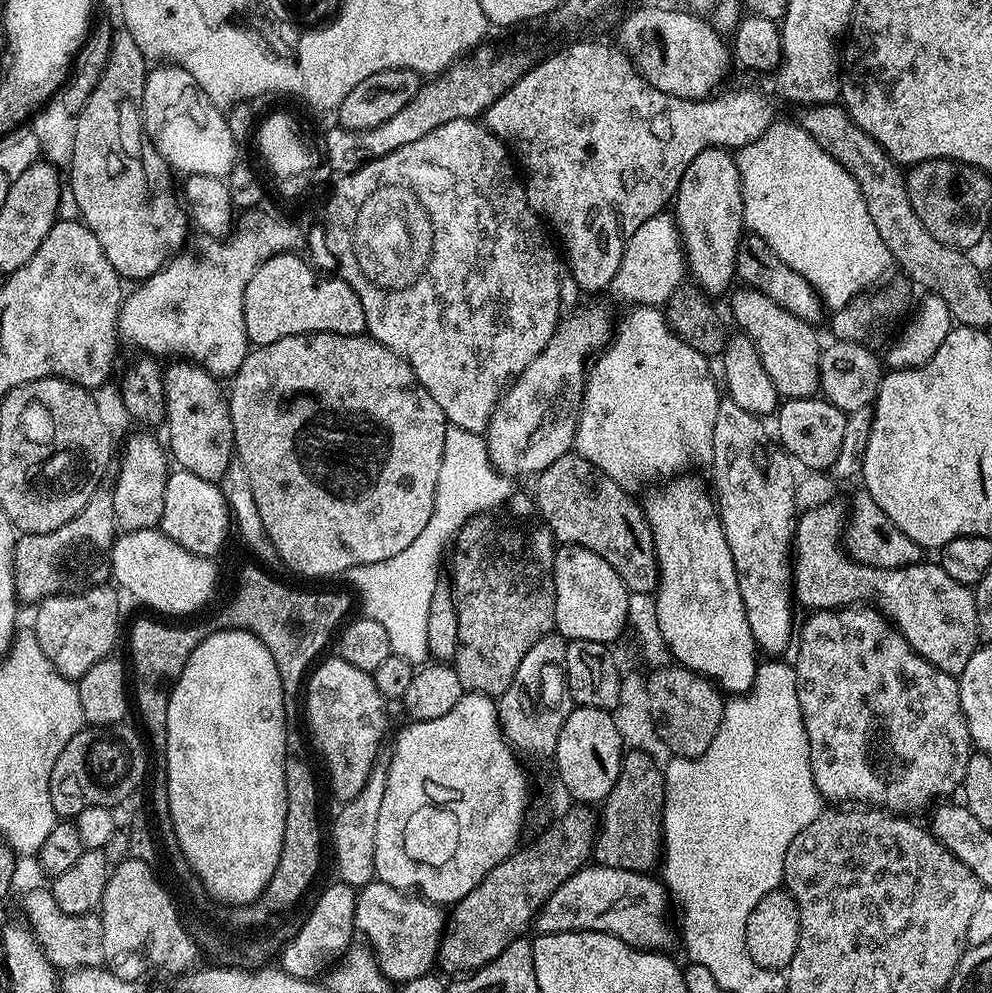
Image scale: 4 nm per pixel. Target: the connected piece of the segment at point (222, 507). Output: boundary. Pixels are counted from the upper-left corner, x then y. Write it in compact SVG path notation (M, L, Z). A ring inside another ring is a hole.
M183 470L169 471L166 494L162 498L159 531L195 556L212 558L228 536L228 524L230 528L228 504L213 481L203 480L198 478L198 474Z

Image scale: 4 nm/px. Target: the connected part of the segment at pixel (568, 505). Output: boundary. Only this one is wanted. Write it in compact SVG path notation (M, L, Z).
M569 450L558 462L550 462L546 470L542 470L534 480L534 508L542 519L543 527L552 531L553 537L560 544L573 544L582 546L586 550L594 550L598 558L610 562L614 566L618 578L628 587L629 593L640 596L655 593L656 585L660 583L660 567L656 557L656 543L654 534L650 530L650 522L646 518L641 501L635 500L633 493L623 484L614 482L602 470L598 470L586 458L576 455L575 451Z

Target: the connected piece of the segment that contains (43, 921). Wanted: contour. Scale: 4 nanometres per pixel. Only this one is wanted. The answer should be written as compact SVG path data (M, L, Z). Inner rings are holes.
M36 888L24 900L24 916L36 941L44 947L44 957L57 970L71 970L74 968L99 968L105 963L104 947L102 946L102 922L99 915L89 914L75 916L66 914L54 902L51 891Z

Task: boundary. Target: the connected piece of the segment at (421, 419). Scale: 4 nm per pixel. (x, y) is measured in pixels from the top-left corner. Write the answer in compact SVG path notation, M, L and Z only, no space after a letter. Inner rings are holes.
M307 332L253 347L230 383L232 389L227 389L226 399L232 423L234 456L249 475L257 518L281 561L284 559L294 571L304 576L340 576L343 572L344 575L351 573L358 566L386 562L386 558L394 558L394 554L406 550L406 546L418 538L432 513L438 469L442 467L446 421L434 398L420 387L403 358L367 334L343 336L333 332Z

